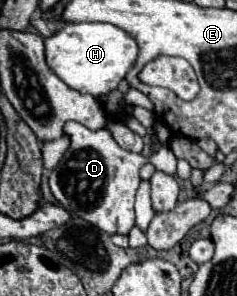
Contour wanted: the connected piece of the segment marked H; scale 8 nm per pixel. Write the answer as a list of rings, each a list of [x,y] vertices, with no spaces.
[[[67,23],[45,39],[49,67],[71,87],[93,97],[113,91],[135,65],[139,45],[133,35],[111,23]]]

